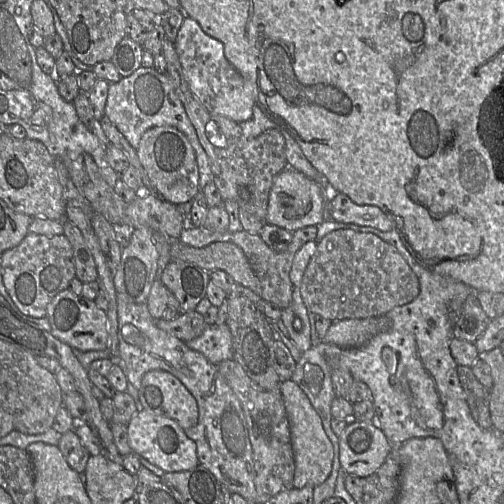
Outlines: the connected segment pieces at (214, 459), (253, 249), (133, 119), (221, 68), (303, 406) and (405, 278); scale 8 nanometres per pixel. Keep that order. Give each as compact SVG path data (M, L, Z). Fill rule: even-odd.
M117 294L117 314L119 362L115 364L121 364L125 371L127 392L137 409L143 409L138 394L145 373L162 370L177 377L197 402L198 422L184 430L196 444L199 464L211 471L230 493L238 493L246 500L256 502L253 451L246 417L239 399L222 377L218 366L200 352L190 349L184 341L158 328L146 304L129 302Z
M307 226L293 232L292 241L288 249L284 252L272 250L257 234L251 234L245 230L234 233L227 233L226 239L238 246L245 254L248 262L258 277L262 292L261 298L280 309L287 308L292 302L292 283L290 271L297 251L307 242L313 241L317 236L316 226Z
M139 67L130 76L110 83L105 106L105 117L117 128L136 150L143 133L155 126L173 126L182 132L194 149L199 170L200 191L212 181L208 155L203 149L196 130L189 120L185 108L175 93L174 86L166 73L159 73L153 67Z
M186 16L174 46L189 88L209 112L227 117L236 123L252 118L253 107L256 104L253 85L227 60L221 41L206 34L197 21Z
M284 380L280 385L286 414L289 421L291 444L295 461L294 488L316 487L330 475L333 464L333 445L325 433L322 420L309 398L293 380Z
M341 228L326 234L303 274L301 296L308 312L330 321L360 319L387 314L396 306L413 301L420 292L419 279L395 247L376 234Z

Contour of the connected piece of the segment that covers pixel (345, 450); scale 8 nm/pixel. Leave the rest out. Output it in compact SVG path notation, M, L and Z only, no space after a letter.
M351 419L338 439L342 469L357 477L375 473L393 447L375 422Z

